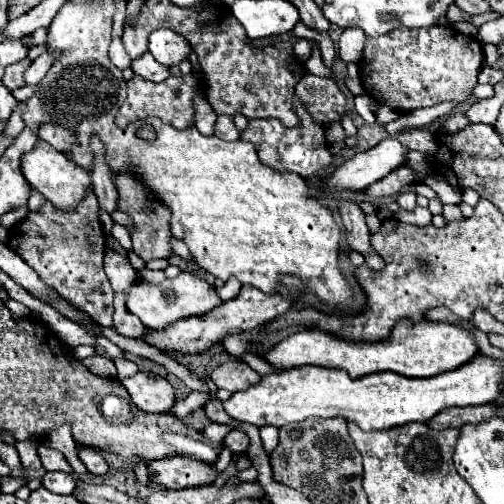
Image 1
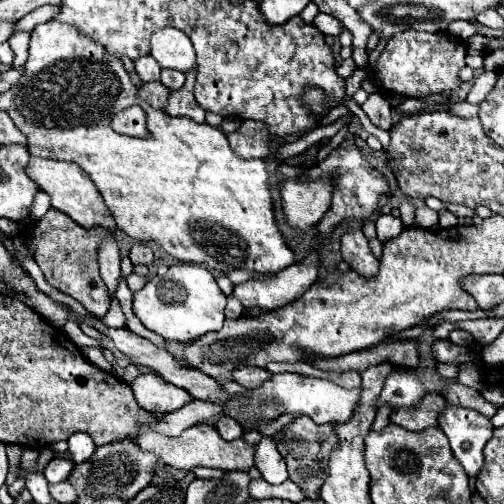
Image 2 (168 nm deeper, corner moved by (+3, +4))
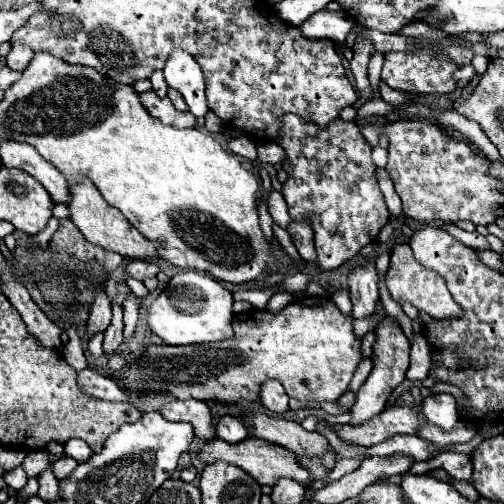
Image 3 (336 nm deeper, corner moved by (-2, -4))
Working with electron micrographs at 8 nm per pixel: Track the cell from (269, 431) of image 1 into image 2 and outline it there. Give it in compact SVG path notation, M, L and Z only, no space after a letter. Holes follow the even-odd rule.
M264 436L264 440L256 444L256 468L262 472L262 478L266 482L282 484L284 480L288 480L286 464L270 436Z

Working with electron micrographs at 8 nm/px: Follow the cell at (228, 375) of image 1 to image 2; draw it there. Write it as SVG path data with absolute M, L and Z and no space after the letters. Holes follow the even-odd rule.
M244 366L232 372L232 378L242 384L244 388L252 390L252 388L260 388L260 384L264 384L266 380L272 378L272 374L266 368L258 368L258 366Z

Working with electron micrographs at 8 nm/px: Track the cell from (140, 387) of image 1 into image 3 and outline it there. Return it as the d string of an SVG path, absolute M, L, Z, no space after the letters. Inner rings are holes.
M167 400L159 414L165 418L165 420L185 420L189 424L193 424L195 428L195 434L201 438L201 440L209 440L209 436L215 436L215 430L211 426L211 412L209 412L209 406L201 400Z

